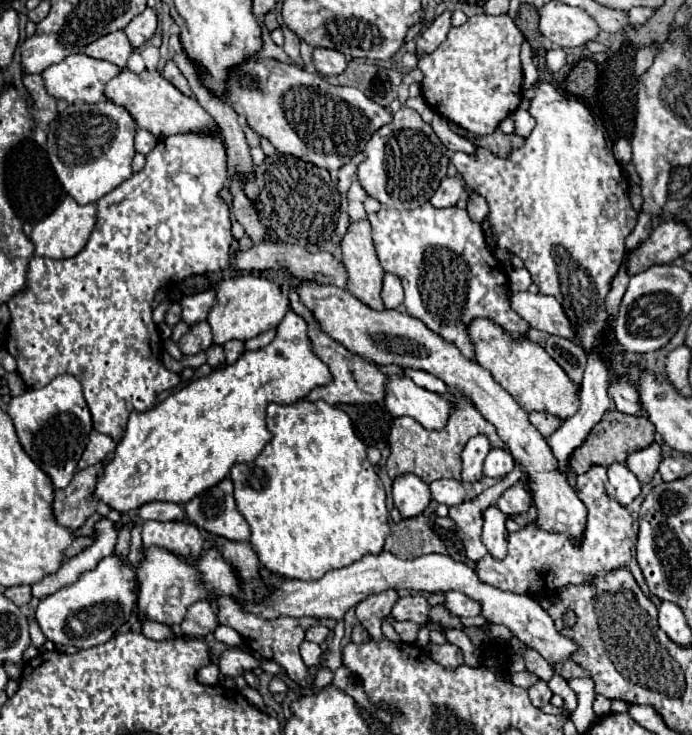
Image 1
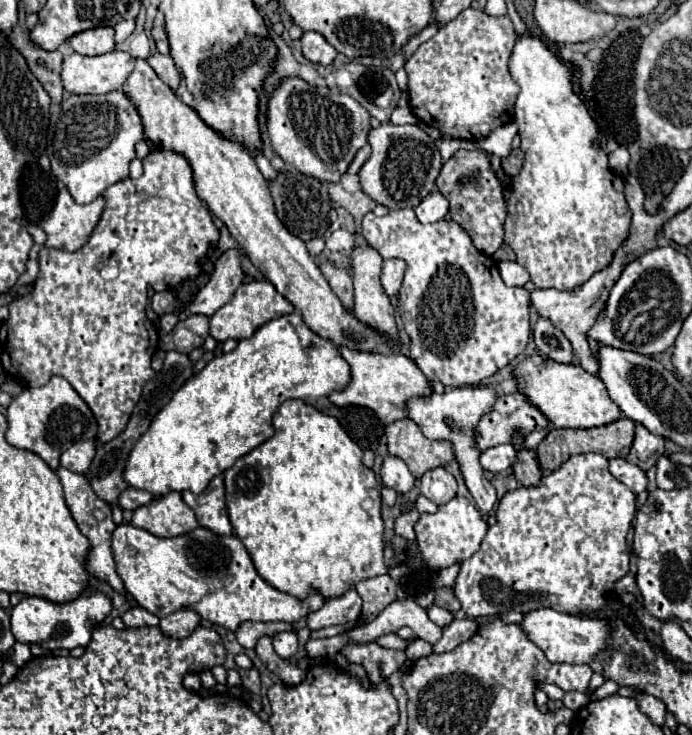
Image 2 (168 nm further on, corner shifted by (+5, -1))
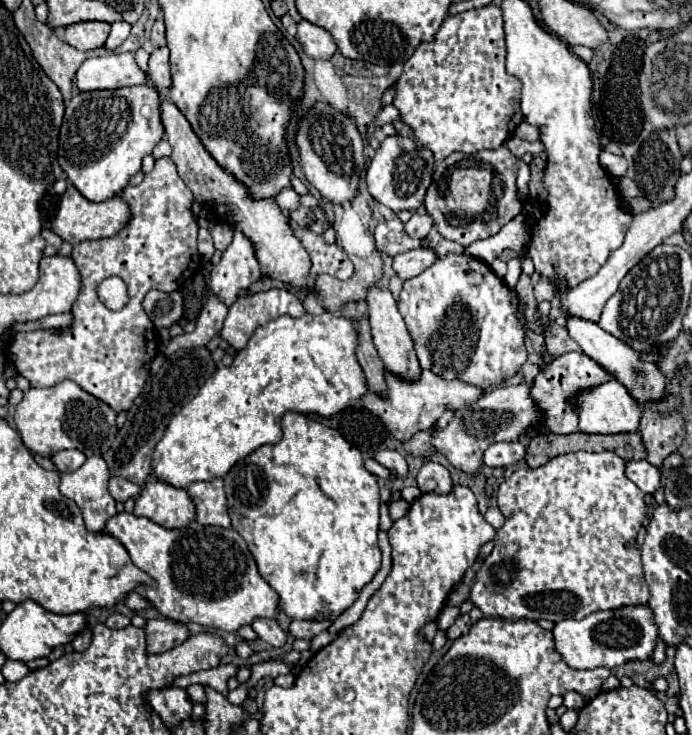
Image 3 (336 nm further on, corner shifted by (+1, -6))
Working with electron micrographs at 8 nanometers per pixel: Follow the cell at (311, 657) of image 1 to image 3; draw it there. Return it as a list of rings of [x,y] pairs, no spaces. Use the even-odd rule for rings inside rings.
[[[257,619],[257,621],[253,621],[251,627],[255,629],[255,633],[257,633],[263,641],[267,641],[267,643],[273,645],[273,647],[283,647],[283,645],[287,643],[285,631],[283,631],[283,629],[279,627],[279,623],[273,621],[273,619]]]

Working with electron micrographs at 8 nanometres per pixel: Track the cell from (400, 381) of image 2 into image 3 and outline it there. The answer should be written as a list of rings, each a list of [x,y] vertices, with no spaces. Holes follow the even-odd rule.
[[[423,369],[419,379],[403,379],[391,371],[385,371],[385,381],[387,381],[387,389],[385,393],[375,393],[375,391],[367,391],[361,397],[361,405],[365,409],[369,409],[373,415],[377,415],[383,425],[387,427],[387,431],[399,439],[399,441],[407,441],[413,433],[417,431],[429,431],[437,419],[443,415],[445,409],[459,409],[461,405],[469,405],[473,403],[483,391],[473,387],[473,385],[465,385],[461,381],[445,381],[443,377],[437,377],[435,373]]]

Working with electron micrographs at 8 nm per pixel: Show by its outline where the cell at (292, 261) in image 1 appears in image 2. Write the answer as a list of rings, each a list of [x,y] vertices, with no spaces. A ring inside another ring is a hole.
[[[321,262],[319,268],[321,268],[321,274],[325,276],[325,280],[329,282],[331,290],[337,294],[337,298],[345,306],[345,310],[353,312],[353,280],[351,280],[351,274],[347,270],[337,268],[331,262]]]

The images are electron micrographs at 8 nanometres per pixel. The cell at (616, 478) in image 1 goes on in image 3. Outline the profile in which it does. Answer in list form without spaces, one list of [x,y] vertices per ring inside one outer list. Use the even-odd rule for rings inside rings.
[[[645,459],[641,461],[629,461],[625,475],[643,491],[643,493],[655,493],[661,485],[661,473],[657,467],[649,465]]]

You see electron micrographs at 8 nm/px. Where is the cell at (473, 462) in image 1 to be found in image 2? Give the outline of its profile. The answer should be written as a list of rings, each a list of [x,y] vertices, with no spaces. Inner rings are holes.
[[[523,392],[505,394],[477,424],[477,448],[487,450],[489,446],[511,442],[515,434],[529,436],[529,432],[541,428],[551,428],[549,418],[539,408],[533,408]]]

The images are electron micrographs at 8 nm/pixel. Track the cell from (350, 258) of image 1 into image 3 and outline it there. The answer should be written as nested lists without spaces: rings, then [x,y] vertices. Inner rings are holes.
[[[373,285],[373,287],[369,287],[365,301],[367,301],[367,315],[369,315],[369,323],[371,323],[373,343],[379,351],[379,357],[381,357],[385,369],[391,373],[397,373],[405,379],[417,379],[421,373],[421,367],[419,367],[419,361],[413,351],[413,341],[407,333],[407,327],[405,327],[401,313],[397,311],[397,303],[395,303],[391,291],[385,287]]]

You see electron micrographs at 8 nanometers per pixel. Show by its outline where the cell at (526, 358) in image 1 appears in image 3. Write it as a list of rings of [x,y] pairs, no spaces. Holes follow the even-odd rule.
[[[609,379],[601,385],[595,385],[593,389],[585,389],[571,397],[571,405],[575,407],[579,415],[577,429],[581,433],[629,433],[637,431],[639,419],[641,419],[641,407],[625,393],[625,387],[617,379]]]

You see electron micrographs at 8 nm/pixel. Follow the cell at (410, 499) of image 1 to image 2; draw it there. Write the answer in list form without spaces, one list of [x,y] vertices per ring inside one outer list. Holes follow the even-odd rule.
[[[385,456],[381,466],[381,478],[385,486],[397,490],[399,494],[409,492],[415,484],[415,476],[409,472],[407,464],[397,456]]]

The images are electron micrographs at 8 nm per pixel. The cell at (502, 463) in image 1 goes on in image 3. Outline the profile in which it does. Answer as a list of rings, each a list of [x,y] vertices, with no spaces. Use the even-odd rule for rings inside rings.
[[[507,441],[507,443],[493,443],[485,451],[483,463],[487,467],[511,467],[525,459],[527,443],[521,441]]]

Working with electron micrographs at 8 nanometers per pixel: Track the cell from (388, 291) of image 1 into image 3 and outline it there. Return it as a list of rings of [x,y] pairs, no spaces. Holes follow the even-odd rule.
[[[413,249],[409,253],[401,253],[401,255],[393,257],[393,269],[395,269],[395,275],[401,281],[407,281],[411,277],[417,277],[435,259],[437,257],[435,257],[435,253],[431,249]]]

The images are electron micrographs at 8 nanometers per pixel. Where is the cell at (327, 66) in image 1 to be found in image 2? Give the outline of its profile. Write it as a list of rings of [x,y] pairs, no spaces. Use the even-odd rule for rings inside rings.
[[[313,30],[303,32],[301,48],[303,48],[303,56],[313,64],[329,66],[333,62],[333,58],[337,56],[337,50],[325,40],[325,36],[321,36],[319,32],[313,32]]]

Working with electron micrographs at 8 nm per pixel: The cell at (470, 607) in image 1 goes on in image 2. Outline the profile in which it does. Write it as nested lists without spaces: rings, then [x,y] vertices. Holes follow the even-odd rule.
[[[577,454],[571,456],[569,460],[565,460],[565,464],[561,464],[561,468],[545,474],[539,484],[535,486],[519,486],[515,490],[507,490],[505,496],[499,500],[497,504],[497,524],[489,528],[489,532],[485,534],[485,540],[481,544],[481,548],[461,564],[461,572],[455,580],[455,596],[461,602],[461,608],[467,612],[469,618],[493,618],[493,616],[501,616],[505,612],[531,612],[533,608],[553,608],[557,612],[567,612],[567,614],[591,614],[591,612],[599,612],[607,606],[607,594],[613,592],[613,584],[617,580],[621,580],[627,572],[629,572],[629,552],[627,552],[627,532],[631,528],[633,516],[637,512],[637,496],[625,486],[621,484],[617,478],[613,478],[613,474],[609,472],[609,460],[601,454]]]

